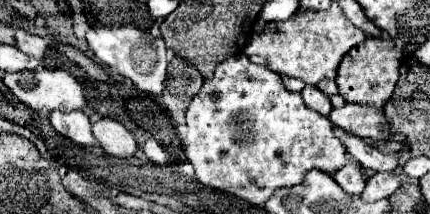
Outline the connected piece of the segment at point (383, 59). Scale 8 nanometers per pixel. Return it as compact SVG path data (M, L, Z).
M372 36L366 38L362 44L354 46L354 50L350 50L342 58L336 72L338 92L350 104L384 108L400 78L400 72L398 72L400 58L402 58L402 50L396 48L396 44L390 38L372 38Z

